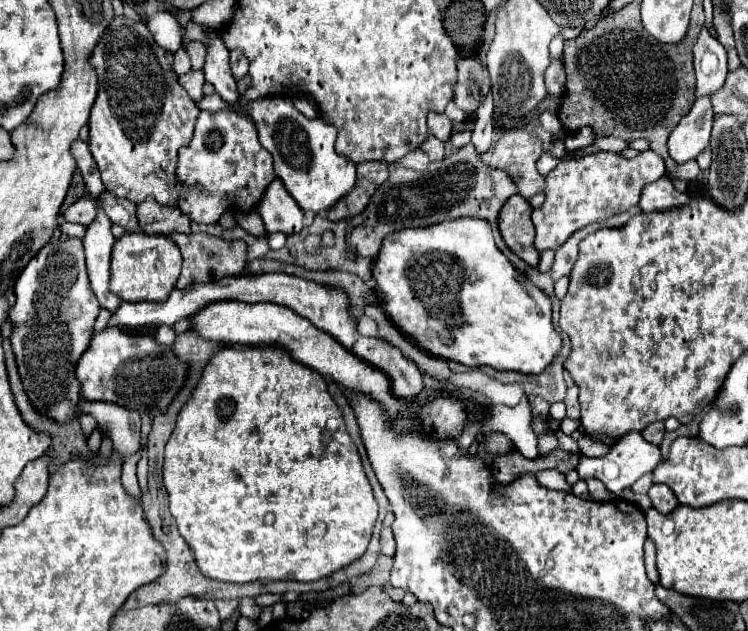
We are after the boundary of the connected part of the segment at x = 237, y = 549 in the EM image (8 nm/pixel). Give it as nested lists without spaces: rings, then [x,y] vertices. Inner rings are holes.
[[[234,345],[234,347],[222,349],[220,353],[216,353],[212,357],[198,387],[194,389],[192,399],[186,403],[186,407],[178,415],[176,429],[166,445],[164,487],[168,489],[170,511],[178,523],[180,535],[194,551],[200,571],[210,579],[228,581],[228,583],[282,581],[282,579],[318,581],[322,577],[328,577],[330,573],[344,569],[344,565],[350,565],[352,561],[356,561],[358,557],[362,557],[366,553],[366,547],[372,537],[372,527],[378,517],[378,503],[372,495],[372,487],[364,473],[358,449],[346,431],[342,411],[332,401],[322,375],[318,371],[294,361],[280,347]]]

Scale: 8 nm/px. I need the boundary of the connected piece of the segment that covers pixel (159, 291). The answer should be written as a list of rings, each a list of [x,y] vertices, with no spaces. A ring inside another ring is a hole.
[[[128,231],[120,239],[116,239],[112,249],[110,291],[118,295],[122,301],[164,301],[176,285],[180,267],[180,249],[174,245],[170,237],[150,237],[140,231]]]

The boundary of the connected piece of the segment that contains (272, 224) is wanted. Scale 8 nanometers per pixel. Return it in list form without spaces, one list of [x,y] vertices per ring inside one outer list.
[[[274,179],[266,189],[262,201],[258,203],[258,213],[262,217],[266,233],[280,231],[292,235],[300,233],[304,227],[304,211],[290,197],[290,193],[286,193],[286,187],[280,179]]]

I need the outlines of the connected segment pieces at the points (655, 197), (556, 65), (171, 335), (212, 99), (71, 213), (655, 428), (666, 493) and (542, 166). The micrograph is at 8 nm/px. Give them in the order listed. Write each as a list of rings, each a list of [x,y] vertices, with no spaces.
[[[662,177],[650,185],[644,187],[642,191],[642,199],[640,199],[640,207],[642,211],[670,211],[682,205],[688,205],[690,197],[684,193],[678,193],[672,185],[670,179]]]
[[[552,59],[548,71],[546,71],[546,87],[548,93],[552,97],[560,97],[564,91],[564,83],[566,83],[566,75],[564,75],[564,67],[560,59]]]
[[[162,325],[158,327],[158,333],[156,333],[156,341],[162,343],[162,345],[172,345],[176,339],[176,331],[172,325]]]
[[[214,93],[214,95],[210,95],[210,97],[202,97],[200,101],[196,101],[196,107],[198,107],[200,111],[218,111],[218,109],[230,109],[230,107],[228,107],[228,103],[224,103],[220,97],[216,97],[216,93]]]
[[[88,197],[78,199],[64,213],[66,221],[70,221],[70,223],[82,223],[82,225],[90,225],[90,221],[94,221],[94,217],[96,217],[96,205]]]
[[[650,423],[650,425],[642,431],[642,437],[644,437],[648,443],[660,445],[660,441],[662,441],[662,437],[664,437],[664,425],[662,425],[662,423]]]
[[[652,485],[650,491],[648,491],[654,507],[664,515],[664,513],[670,513],[676,505],[678,505],[678,499],[674,497],[672,489],[666,487],[666,485]]]
[[[542,153],[542,159],[538,159],[538,173],[542,173],[542,177],[546,177],[562,159],[552,157],[550,153]]]

